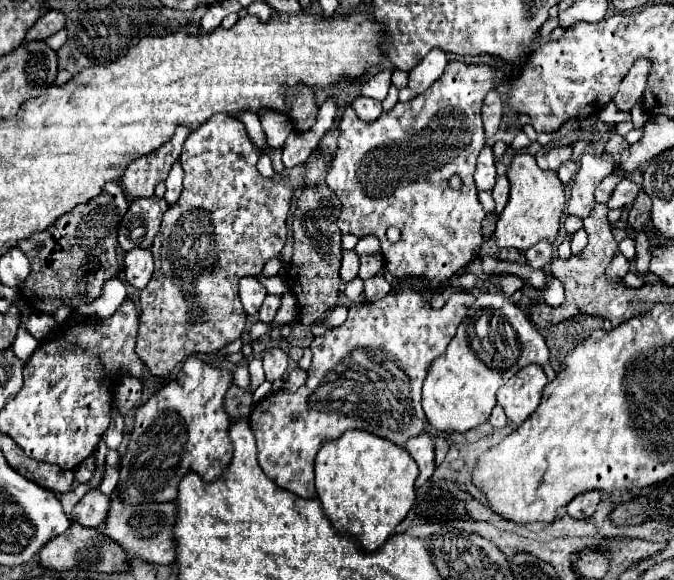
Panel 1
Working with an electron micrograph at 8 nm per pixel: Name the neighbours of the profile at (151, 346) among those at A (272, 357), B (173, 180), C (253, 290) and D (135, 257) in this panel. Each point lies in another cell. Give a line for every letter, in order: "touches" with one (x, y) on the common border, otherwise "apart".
A: apart
B: touches (182, 183)
C: touches (239, 296)
D: touches (153, 268)

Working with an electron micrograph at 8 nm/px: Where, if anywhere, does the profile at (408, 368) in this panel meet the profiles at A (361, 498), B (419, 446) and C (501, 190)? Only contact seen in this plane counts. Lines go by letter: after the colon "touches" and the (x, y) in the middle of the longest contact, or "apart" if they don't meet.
A: touches (337, 438)
B: touches (414, 436)
C: apart

